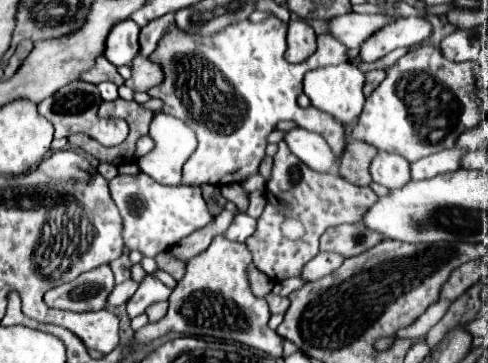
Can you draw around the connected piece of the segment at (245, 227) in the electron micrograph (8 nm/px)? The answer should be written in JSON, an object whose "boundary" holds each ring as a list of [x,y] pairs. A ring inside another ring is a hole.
{"boundary":[[[240,212],[232,224],[228,226],[228,230],[224,232],[224,238],[226,240],[232,240],[232,242],[244,242],[248,236],[252,236],[256,230],[256,220],[246,216],[244,212]]]}

